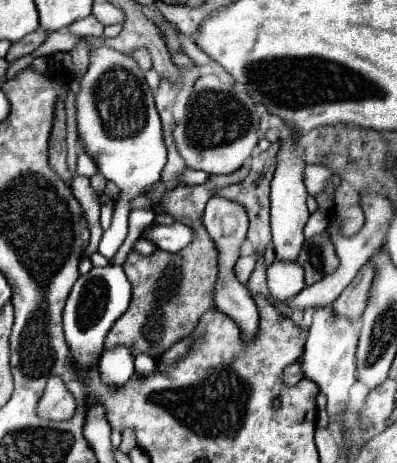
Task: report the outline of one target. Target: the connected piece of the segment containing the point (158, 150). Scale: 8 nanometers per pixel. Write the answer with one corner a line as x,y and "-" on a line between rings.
111,48
109,52
91,52
89,68
81,78
81,94
77,96
77,130
85,150
95,158
99,172
121,188
119,200
115,202
111,228
103,232
99,246
99,252
111,260
127,236
129,200
159,180
167,160
167,148
163,142
163,130
153,102
153,92
145,82
143,70
133,58

